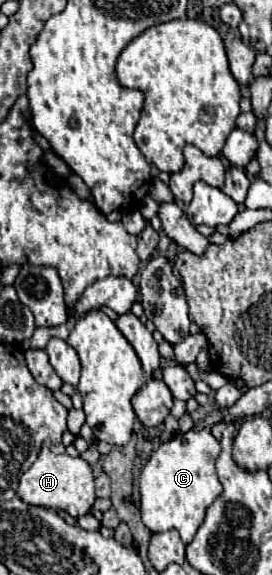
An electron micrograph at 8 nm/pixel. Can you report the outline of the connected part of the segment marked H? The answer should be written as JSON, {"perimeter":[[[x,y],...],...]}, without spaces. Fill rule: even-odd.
{"perimeter":[[[42,448],[38,460],[32,464],[20,478],[20,486],[16,494],[26,502],[34,506],[44,506],[52,510],[64,510],[72,518],[80,518],[90,512],[96,494],[94,494],[94,476],[88,462],[82,458],[72,458],[68,454],[52,454],[50,448]]]}

